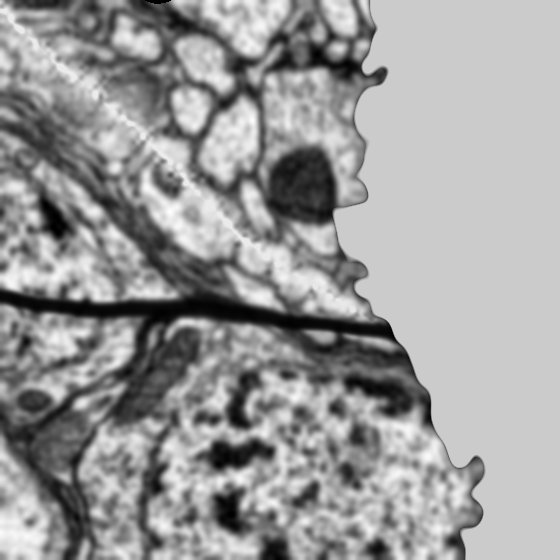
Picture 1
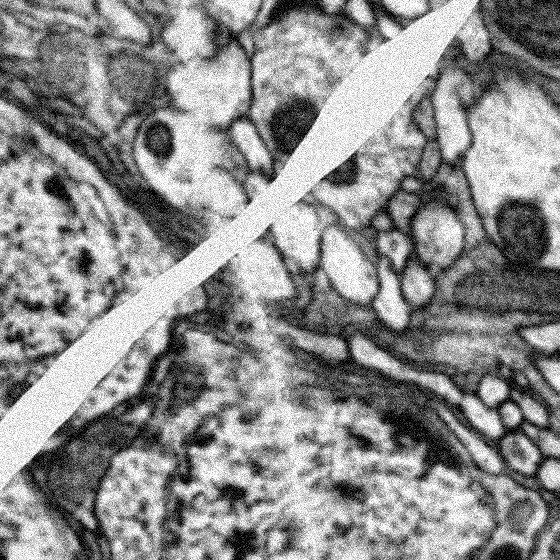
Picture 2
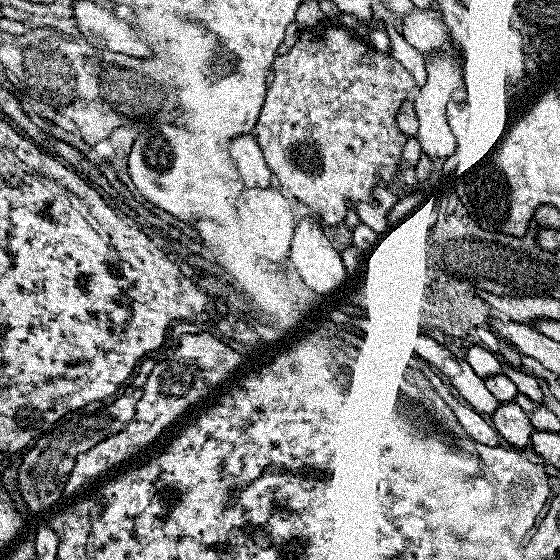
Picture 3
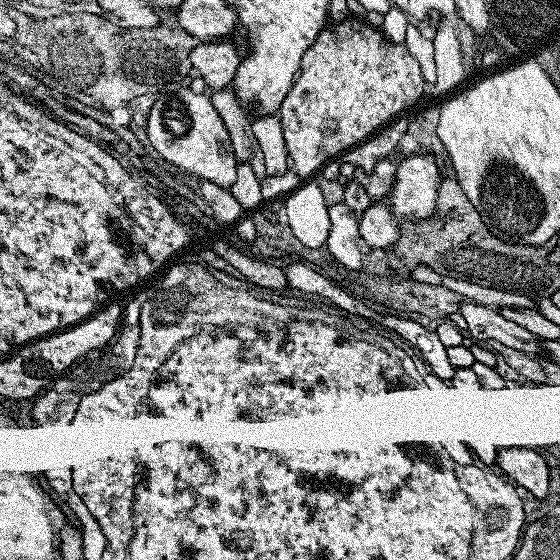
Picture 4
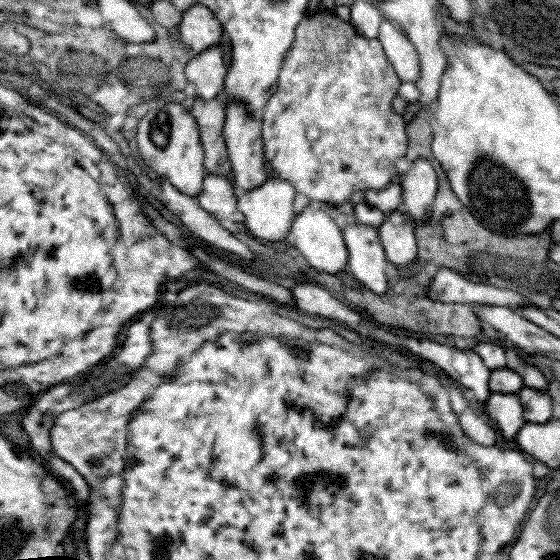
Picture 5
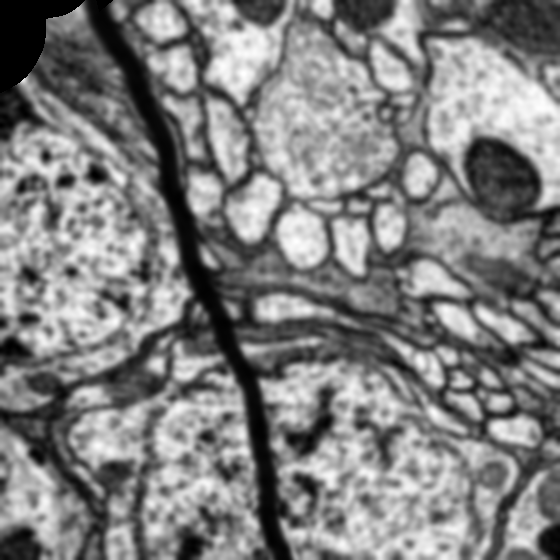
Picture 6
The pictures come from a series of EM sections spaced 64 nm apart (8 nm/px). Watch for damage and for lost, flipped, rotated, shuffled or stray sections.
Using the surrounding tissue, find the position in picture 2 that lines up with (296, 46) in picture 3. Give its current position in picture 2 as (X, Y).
(274, 15)

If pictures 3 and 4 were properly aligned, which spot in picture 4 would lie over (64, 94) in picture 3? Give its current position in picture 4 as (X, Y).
(89, 80)

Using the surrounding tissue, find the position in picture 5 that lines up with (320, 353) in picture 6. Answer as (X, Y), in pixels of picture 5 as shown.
(344, 347)

